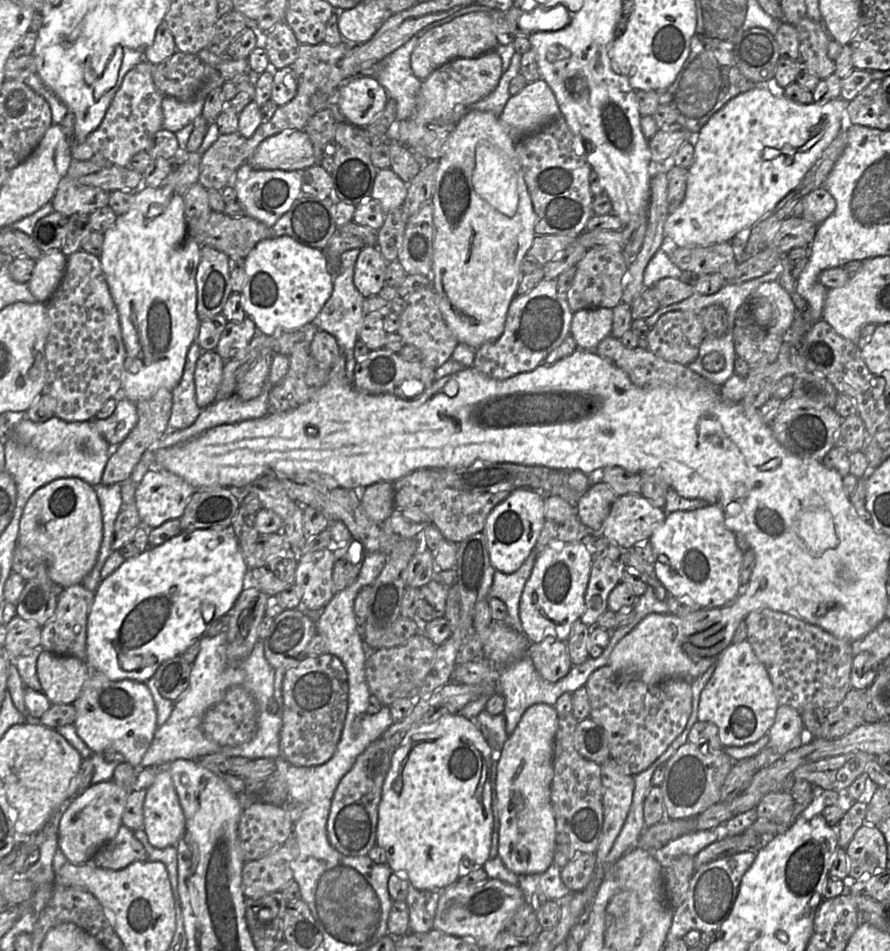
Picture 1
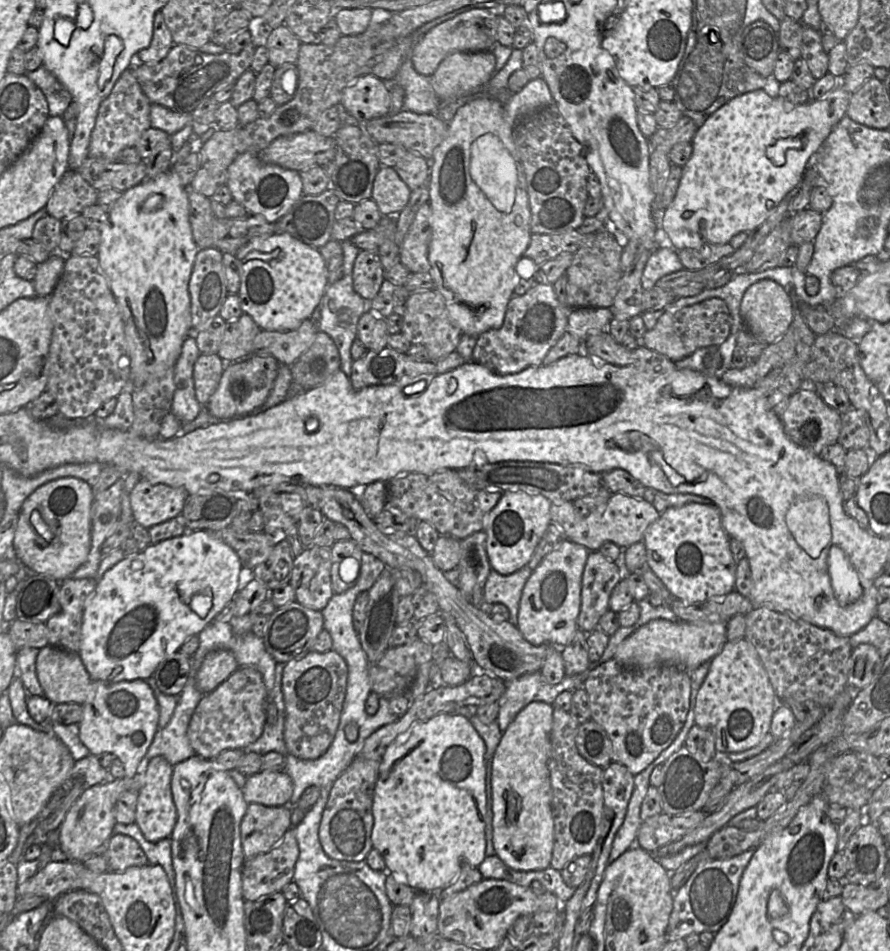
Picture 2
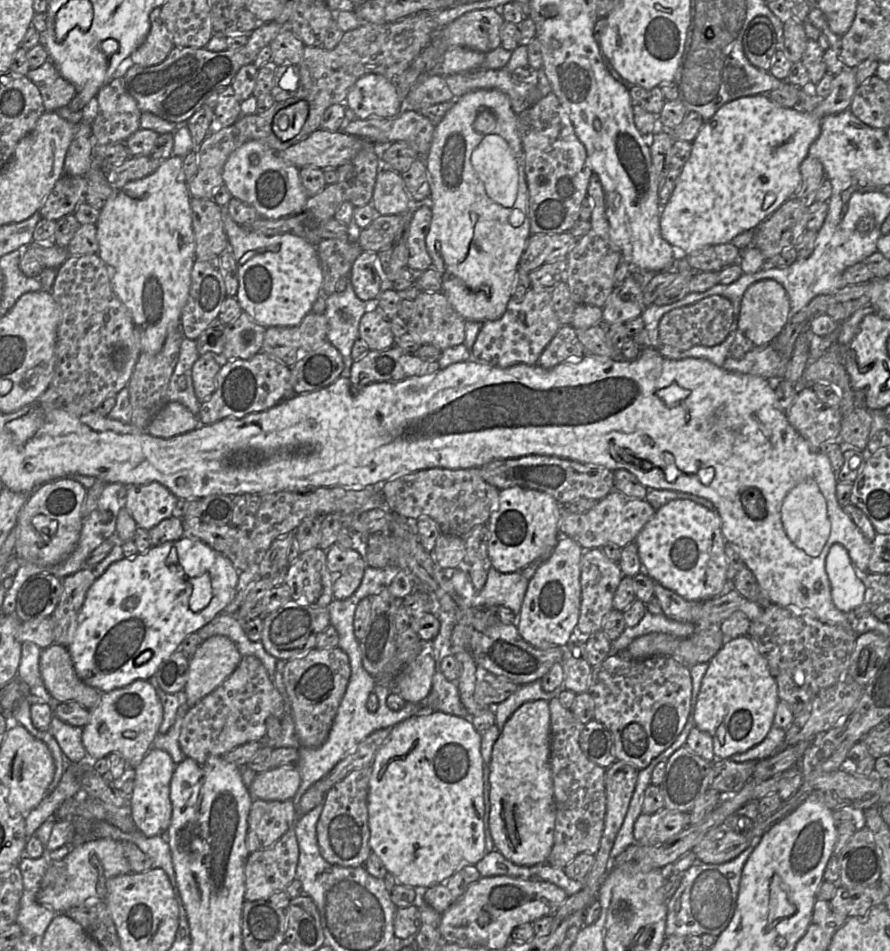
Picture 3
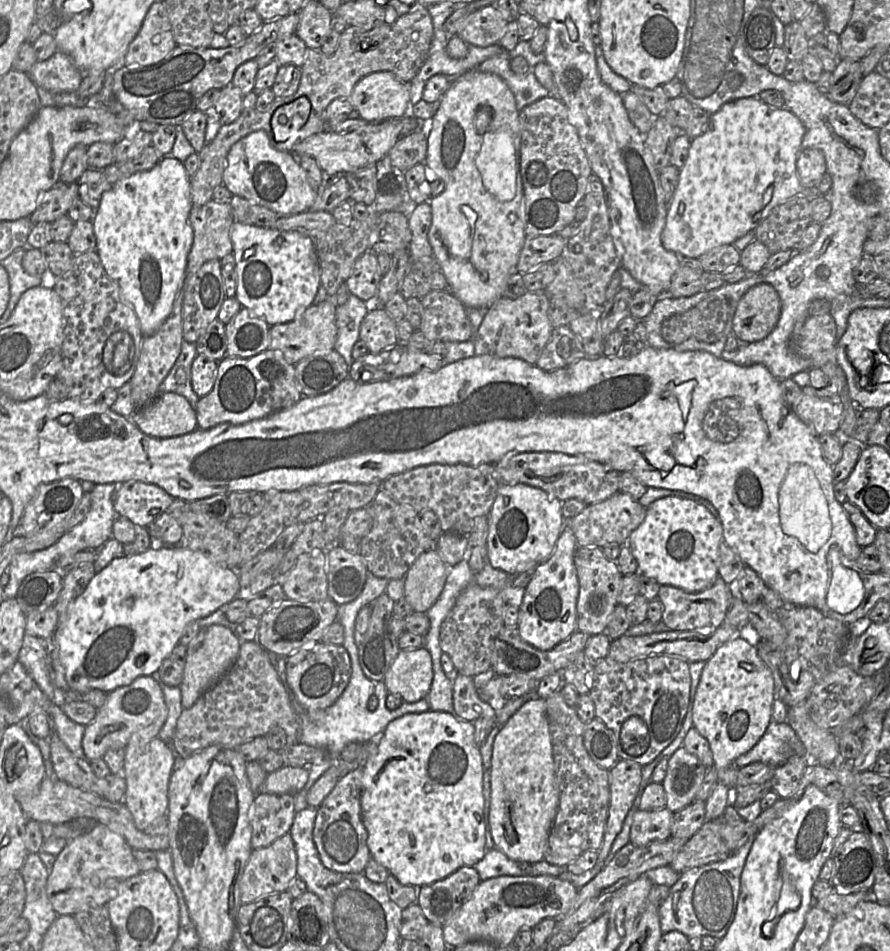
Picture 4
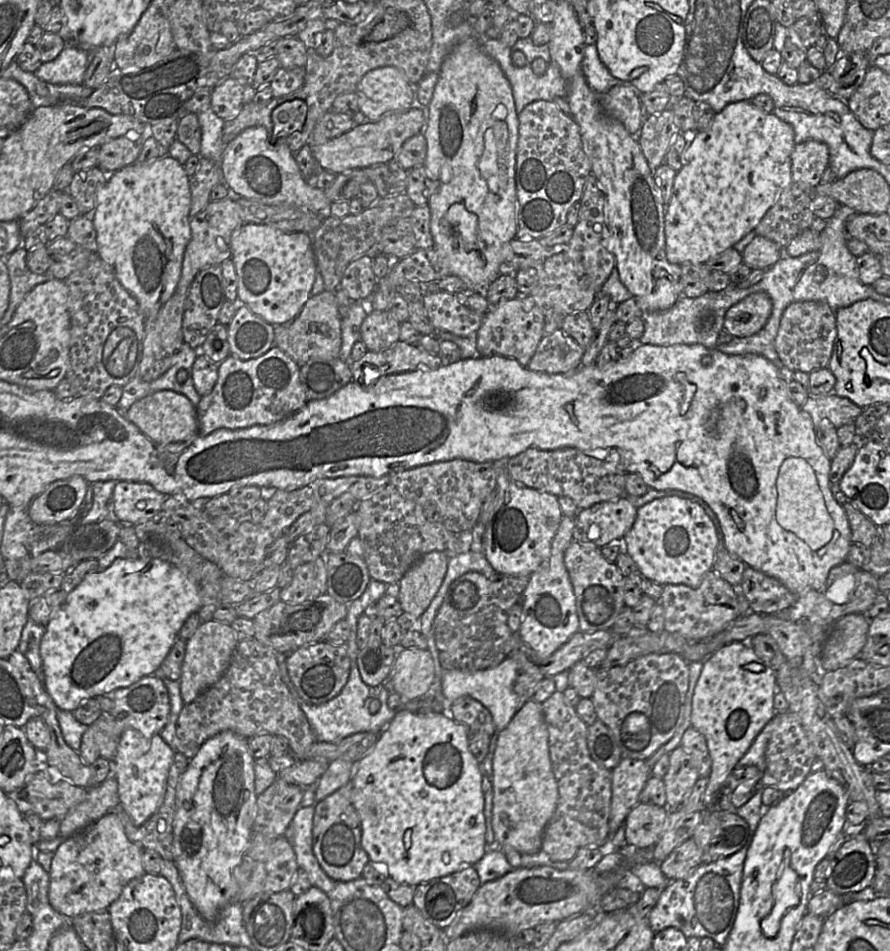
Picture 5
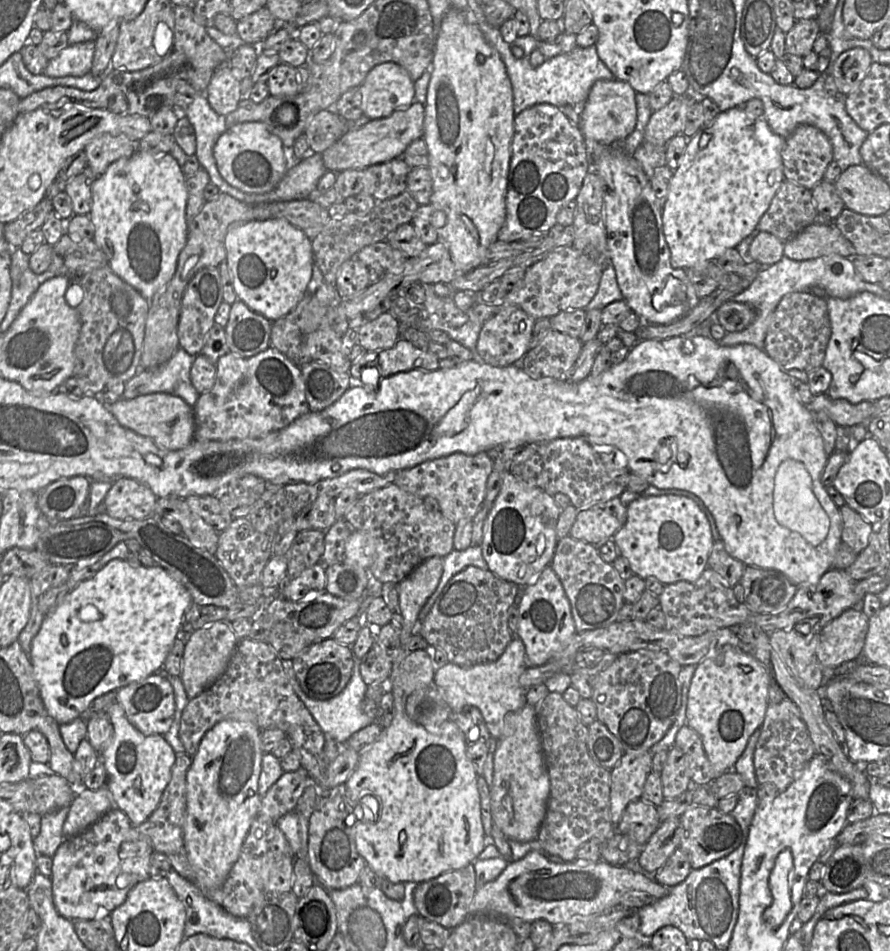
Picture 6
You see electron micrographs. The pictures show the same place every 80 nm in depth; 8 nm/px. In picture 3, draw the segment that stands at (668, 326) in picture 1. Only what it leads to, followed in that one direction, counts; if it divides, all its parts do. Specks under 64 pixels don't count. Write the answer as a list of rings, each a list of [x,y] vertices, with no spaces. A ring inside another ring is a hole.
[[[713,295],[690,306],[667,312],[658,326],[659,341],[662,345],[684,351],[693,346],[713,347],[722,343],[728,336],[733,321],[733,306],[722,296]]]

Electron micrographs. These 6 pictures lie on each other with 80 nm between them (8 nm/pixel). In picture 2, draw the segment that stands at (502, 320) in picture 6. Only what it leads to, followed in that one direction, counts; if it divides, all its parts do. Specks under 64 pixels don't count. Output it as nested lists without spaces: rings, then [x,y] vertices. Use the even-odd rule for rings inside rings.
[[[536,283],[525,294],[510,299],[501,328],[477,337],[472,360],[499,375],[542,365],[549,350],[567,331],[568,316],[569,310],[559,303],[553,285]]]

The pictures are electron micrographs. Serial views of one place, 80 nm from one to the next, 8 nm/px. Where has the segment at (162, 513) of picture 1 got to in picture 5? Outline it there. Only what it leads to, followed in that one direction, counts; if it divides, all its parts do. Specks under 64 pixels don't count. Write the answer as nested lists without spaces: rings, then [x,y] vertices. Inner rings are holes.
[[[118,481],[111,497],[111,515],[132,526],[157,519],[166,498],[148,483]]]

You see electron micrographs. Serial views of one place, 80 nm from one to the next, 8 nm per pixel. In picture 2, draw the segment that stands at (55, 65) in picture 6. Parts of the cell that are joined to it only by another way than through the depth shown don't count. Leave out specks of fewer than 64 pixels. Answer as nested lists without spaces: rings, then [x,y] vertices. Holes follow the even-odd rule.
[[[45,66],[26,75],[45,95],[49,115],[62,116],[72,102],[72,95],[67,88]]]

